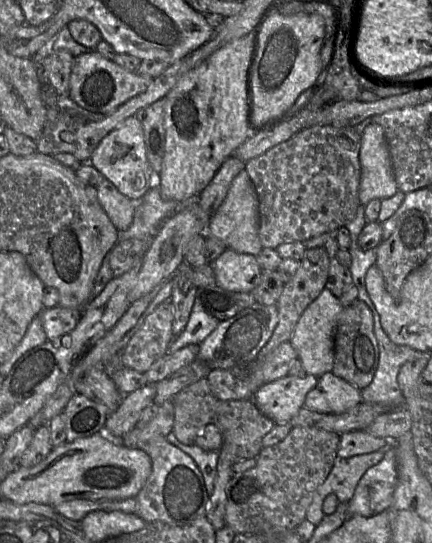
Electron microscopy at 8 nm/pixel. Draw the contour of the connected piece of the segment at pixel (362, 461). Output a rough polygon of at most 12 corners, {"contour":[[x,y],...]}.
{"contour":[[388,444],[368,454],[337,456],[314,492],[306,519],[315,527],[323,501],[348,503],[365,472],[383,459]]}

